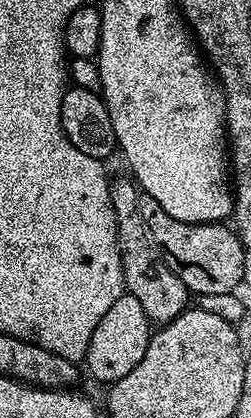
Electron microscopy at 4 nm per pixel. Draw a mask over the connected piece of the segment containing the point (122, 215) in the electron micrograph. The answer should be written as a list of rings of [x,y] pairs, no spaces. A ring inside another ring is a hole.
[[[128,176],[113,177],[108,187],[116,217],[116,247],[120,249],[125,291],[132,294],[138,304],[142,304],[142,312],[146,312],[149,323],[163,324],[174,320],[182,311],[189,309],[190,291],[186,284],[182,284],[182,280],[178,280],[178,276],[174,276],[174,272],[170,272],[148,235],[146,224],[142,224],[142,212],[138,212],[138,200],[142,191]]]

